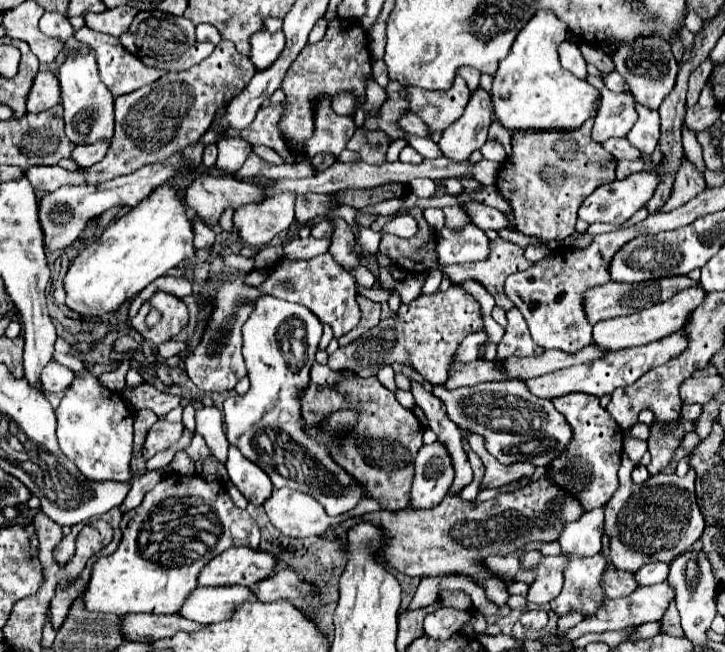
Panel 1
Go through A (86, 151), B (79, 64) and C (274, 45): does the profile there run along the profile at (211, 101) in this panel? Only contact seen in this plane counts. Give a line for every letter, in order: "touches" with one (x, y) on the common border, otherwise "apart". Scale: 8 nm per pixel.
A: touches (98, 160)
B: touches (114, 118)
C: touches (253, 62)

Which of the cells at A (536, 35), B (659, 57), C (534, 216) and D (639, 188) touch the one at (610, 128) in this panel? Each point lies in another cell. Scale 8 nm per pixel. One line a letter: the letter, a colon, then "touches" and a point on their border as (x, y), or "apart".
A: touches (599, 94)
B: touches (633, 95)
C: touches (591, 132)
D: apart

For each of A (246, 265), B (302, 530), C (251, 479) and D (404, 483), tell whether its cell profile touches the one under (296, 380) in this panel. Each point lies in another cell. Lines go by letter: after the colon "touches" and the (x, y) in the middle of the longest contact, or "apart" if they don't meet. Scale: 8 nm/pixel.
A: apart
B: touches (313, 498)
C: touches (254, 463)
D: touches (348, 473)

